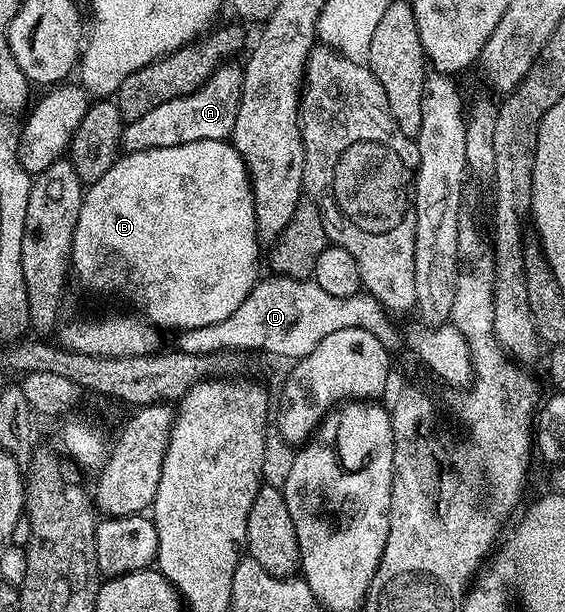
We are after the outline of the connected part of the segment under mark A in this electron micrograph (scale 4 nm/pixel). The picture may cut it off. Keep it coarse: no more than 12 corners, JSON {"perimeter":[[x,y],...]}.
{"perimeter":[[218,67],[123,129],[130,153],[230,140],[243,84]]}

